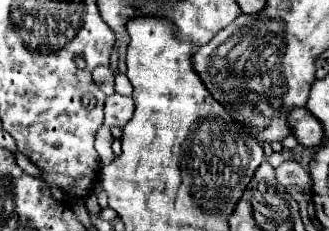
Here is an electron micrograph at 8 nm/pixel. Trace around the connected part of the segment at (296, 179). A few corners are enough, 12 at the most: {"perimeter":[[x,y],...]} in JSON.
{"perimeter":[[299,161],[275,169],[283,187],[299,187],[305,201],[313,187],[311,175]]}

